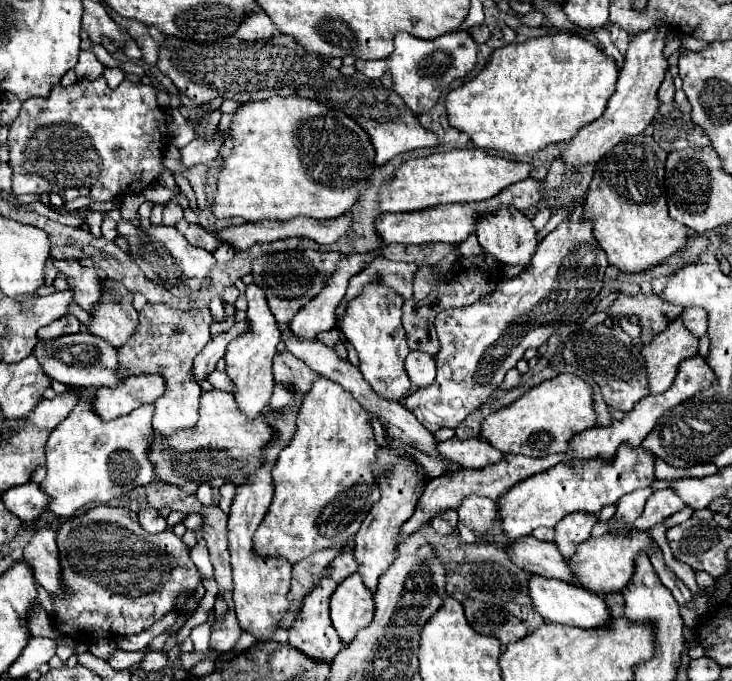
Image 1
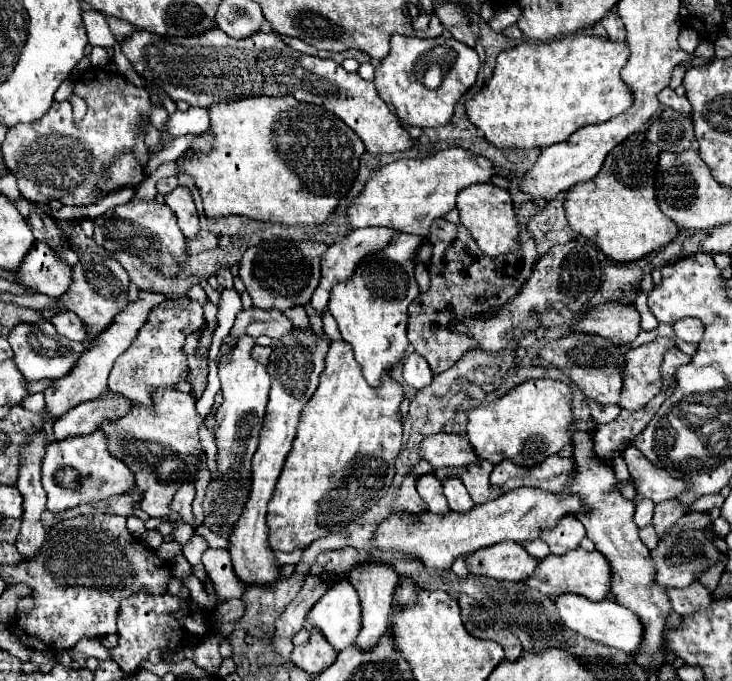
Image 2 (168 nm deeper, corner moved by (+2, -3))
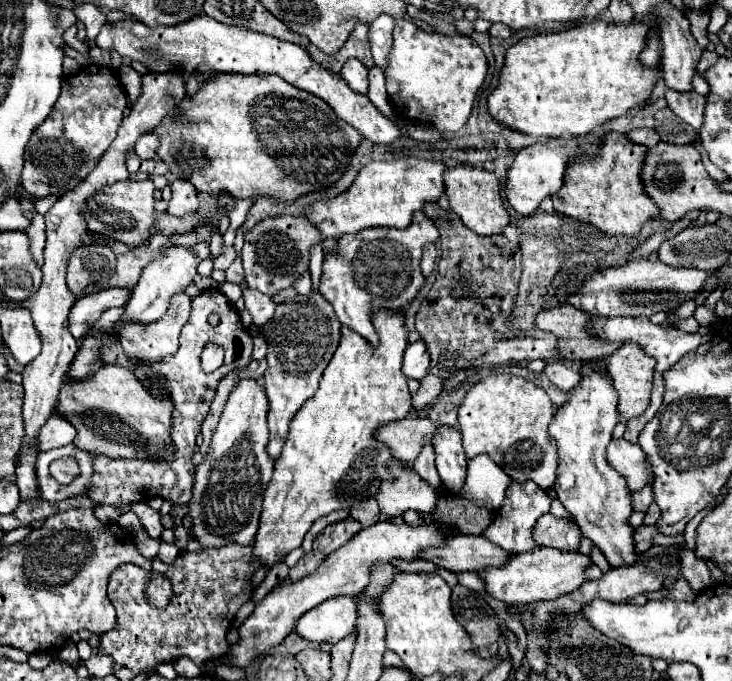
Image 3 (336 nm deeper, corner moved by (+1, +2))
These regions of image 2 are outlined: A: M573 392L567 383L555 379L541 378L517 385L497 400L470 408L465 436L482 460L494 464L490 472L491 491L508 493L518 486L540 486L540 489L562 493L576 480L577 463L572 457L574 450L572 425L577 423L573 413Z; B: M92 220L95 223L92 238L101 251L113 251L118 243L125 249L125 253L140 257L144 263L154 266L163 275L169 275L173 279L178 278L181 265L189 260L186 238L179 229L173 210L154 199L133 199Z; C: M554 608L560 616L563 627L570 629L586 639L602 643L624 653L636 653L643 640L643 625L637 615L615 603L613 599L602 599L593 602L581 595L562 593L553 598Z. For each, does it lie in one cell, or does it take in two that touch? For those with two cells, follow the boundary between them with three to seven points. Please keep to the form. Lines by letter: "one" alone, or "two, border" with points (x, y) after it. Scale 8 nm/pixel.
A: two, border (571, 456), (553, 453), (531, 465), (521, 465), (511, 458), (505, 457), (494, 464)
B: one
C: one

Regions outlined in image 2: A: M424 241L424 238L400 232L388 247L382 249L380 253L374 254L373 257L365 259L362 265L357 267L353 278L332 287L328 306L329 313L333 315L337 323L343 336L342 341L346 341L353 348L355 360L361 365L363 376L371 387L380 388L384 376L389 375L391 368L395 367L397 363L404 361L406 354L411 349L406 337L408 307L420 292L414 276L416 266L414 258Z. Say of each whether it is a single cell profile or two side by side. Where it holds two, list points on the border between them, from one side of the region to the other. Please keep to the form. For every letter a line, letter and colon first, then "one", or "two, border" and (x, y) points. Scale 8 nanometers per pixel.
A: one

